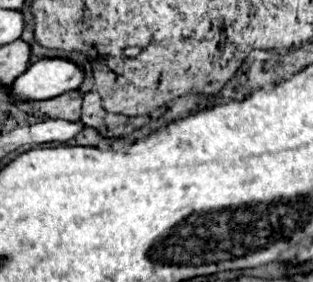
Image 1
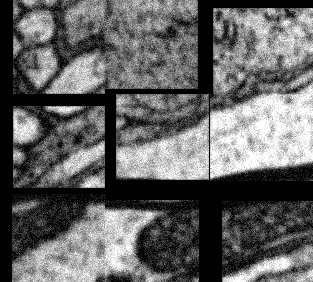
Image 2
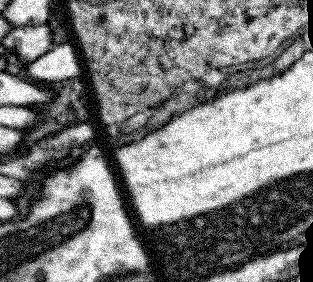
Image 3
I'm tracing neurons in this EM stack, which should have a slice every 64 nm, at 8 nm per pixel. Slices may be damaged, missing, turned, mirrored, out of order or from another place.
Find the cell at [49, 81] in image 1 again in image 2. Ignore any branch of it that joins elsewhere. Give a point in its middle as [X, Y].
[87, 71]

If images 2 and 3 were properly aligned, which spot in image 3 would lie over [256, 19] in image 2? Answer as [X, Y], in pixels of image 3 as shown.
[211, 21]

